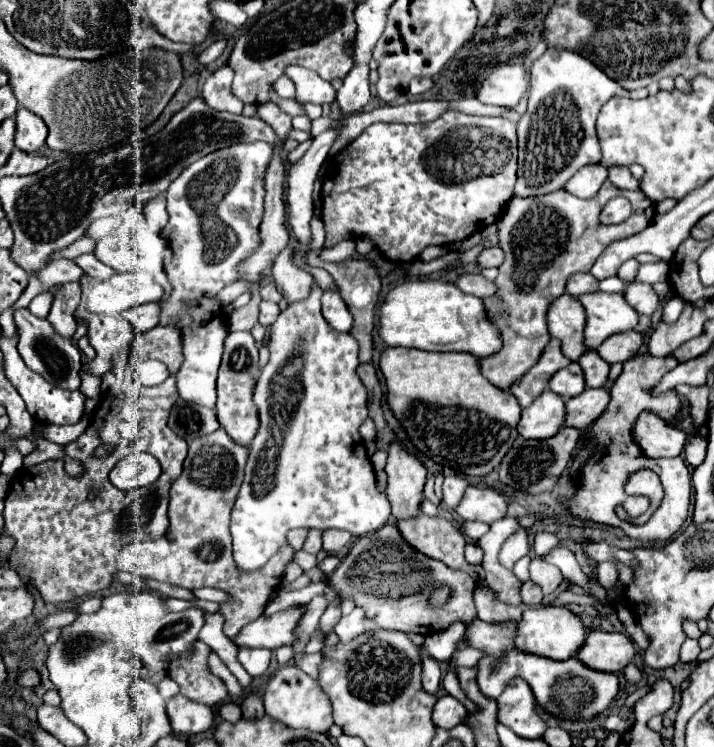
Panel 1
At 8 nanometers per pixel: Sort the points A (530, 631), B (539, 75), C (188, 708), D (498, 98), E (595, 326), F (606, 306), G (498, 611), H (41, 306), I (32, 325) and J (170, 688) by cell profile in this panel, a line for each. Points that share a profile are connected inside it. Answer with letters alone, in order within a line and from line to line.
A
B
C
D
E F
G
H
I
J

